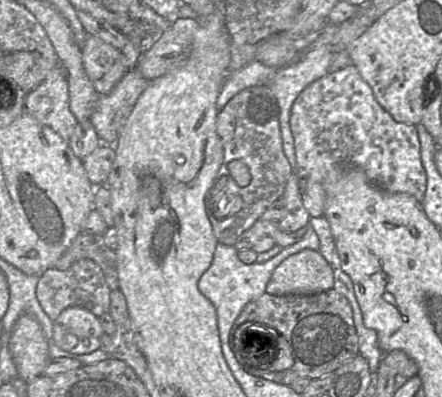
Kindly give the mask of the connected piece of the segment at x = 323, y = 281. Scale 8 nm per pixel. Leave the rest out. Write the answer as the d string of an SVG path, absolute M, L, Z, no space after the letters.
M303 249L283 260L273 271L266 292L271 295L310 295L332 289L334 274L318 250Z

